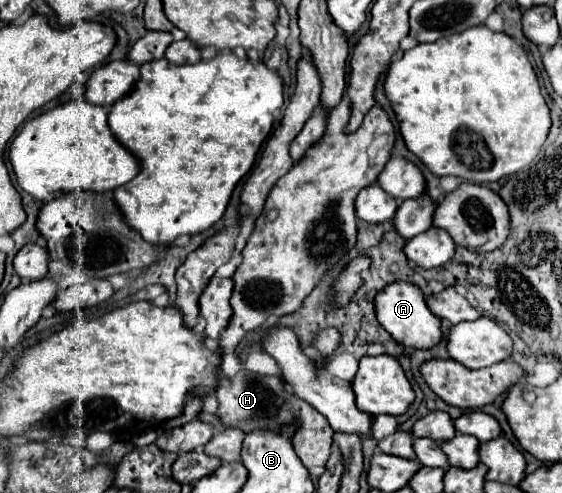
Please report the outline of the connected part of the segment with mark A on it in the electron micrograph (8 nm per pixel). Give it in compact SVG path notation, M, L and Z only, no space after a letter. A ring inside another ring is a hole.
M394 281L374 297L374 309L380 325L404 347L430 349L440 341L440 319L426 307L424 293L408 281Z

